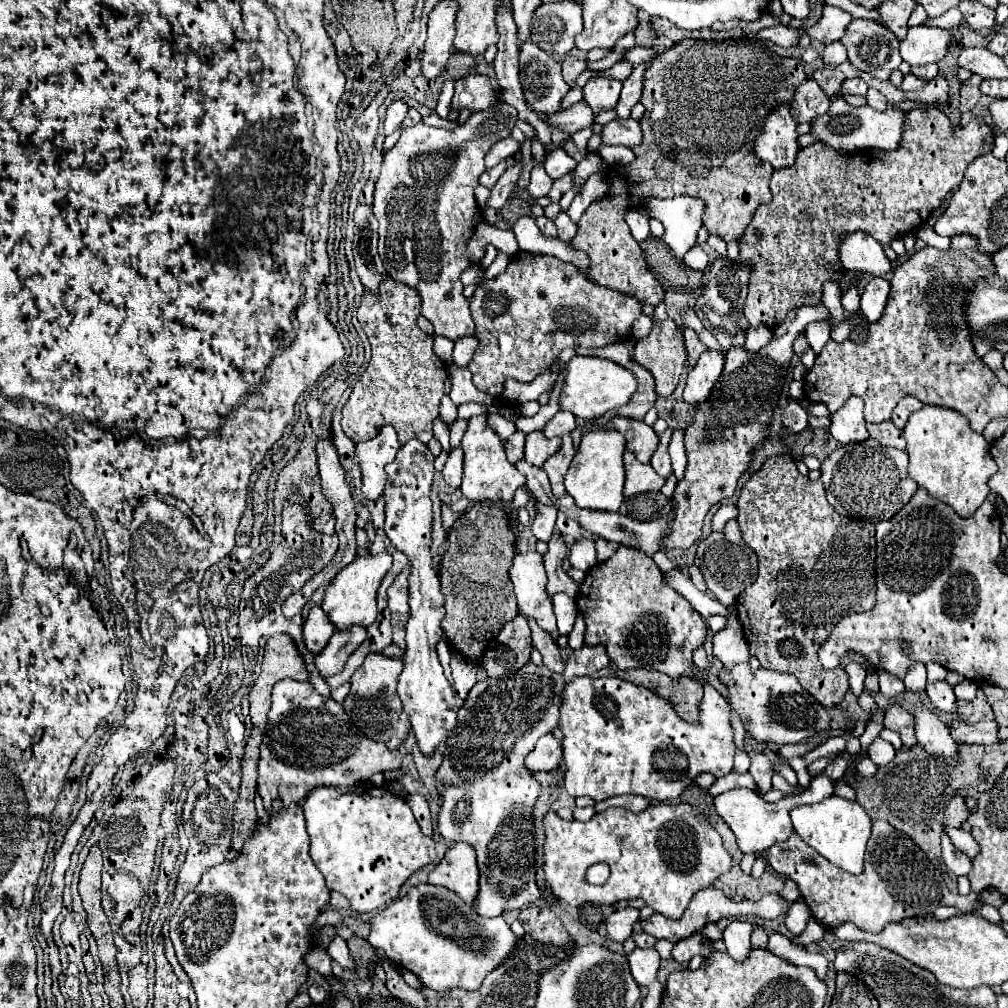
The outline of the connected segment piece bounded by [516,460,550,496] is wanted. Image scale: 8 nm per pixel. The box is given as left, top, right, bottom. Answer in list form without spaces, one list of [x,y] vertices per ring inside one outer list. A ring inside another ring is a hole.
[[[520,460],[516,464],[516,468],[526,476],[526,486],[532,488],[534,496],[536,496],[536,490],[540,490],[540,492],[550,496],[550,482],[548,482],[548,476],[546,476],[546,472],[542,468],[536,468],[536,466],[528,464],[526,460]]]

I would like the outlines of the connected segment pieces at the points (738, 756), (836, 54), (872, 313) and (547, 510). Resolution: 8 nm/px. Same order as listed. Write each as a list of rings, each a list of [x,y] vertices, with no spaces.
[[[737,748],[734,759],[736,759],[736,763],[733,768],[734,772],[738,774],[745,774],[746,772],[748,772],[751,761],[745,751],[742,751]]]
[[[832,42],[828,46],[822,46],[820,58],[826,66],[840,66],[842,62],[846,62],[846,48],[842,42]]]
[[[872,278],[866,284],[860,298],[860,310],[868,322],[880,320],[886,300],[888,300],[888,292],[890,292],[890,284],[884,278]]]
[[[536,502],[536,514],[532,518],[532,532],[538,540],[548,542],[552,532],[554,532],[554,522],[556,522],[556,508]]]

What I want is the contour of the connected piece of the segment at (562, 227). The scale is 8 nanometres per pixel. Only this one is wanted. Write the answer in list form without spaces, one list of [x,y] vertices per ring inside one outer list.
[[[560,212],[554,220],[556,228],[558,228],[558,238],[560,240],[570,240],[574,234],[576,234],[576,224],[568,218],[566,212]]]

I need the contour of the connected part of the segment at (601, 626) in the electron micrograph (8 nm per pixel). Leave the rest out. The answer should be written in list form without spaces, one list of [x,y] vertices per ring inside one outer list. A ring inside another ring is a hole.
[[[624,546],[610,560],[586,572],[576,606],[586,620],[584,642],[588,646],[606,646],[610,660],[620,670],[648,668],[680,678],[694,666],[692,650],[702,646],[706,638],[706,622],[680,592],[664,584],[664,576],[654,560],[640,550]]]

